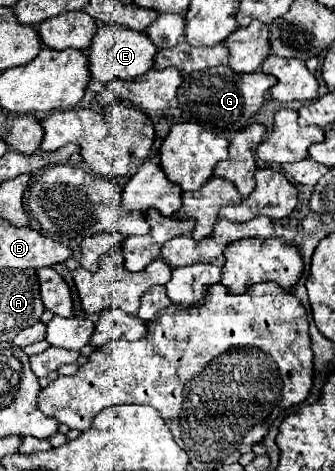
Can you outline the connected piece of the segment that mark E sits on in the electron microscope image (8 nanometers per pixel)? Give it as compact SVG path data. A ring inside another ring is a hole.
M100 25L94 35L94 41L88 49L90 75L94 81L100 81L100 83L108 83L116 77L126 79L126 81L136 79L152 69L156 51L158 51L156 45L152 45L148 35L142 31L134 31L124 25Z

